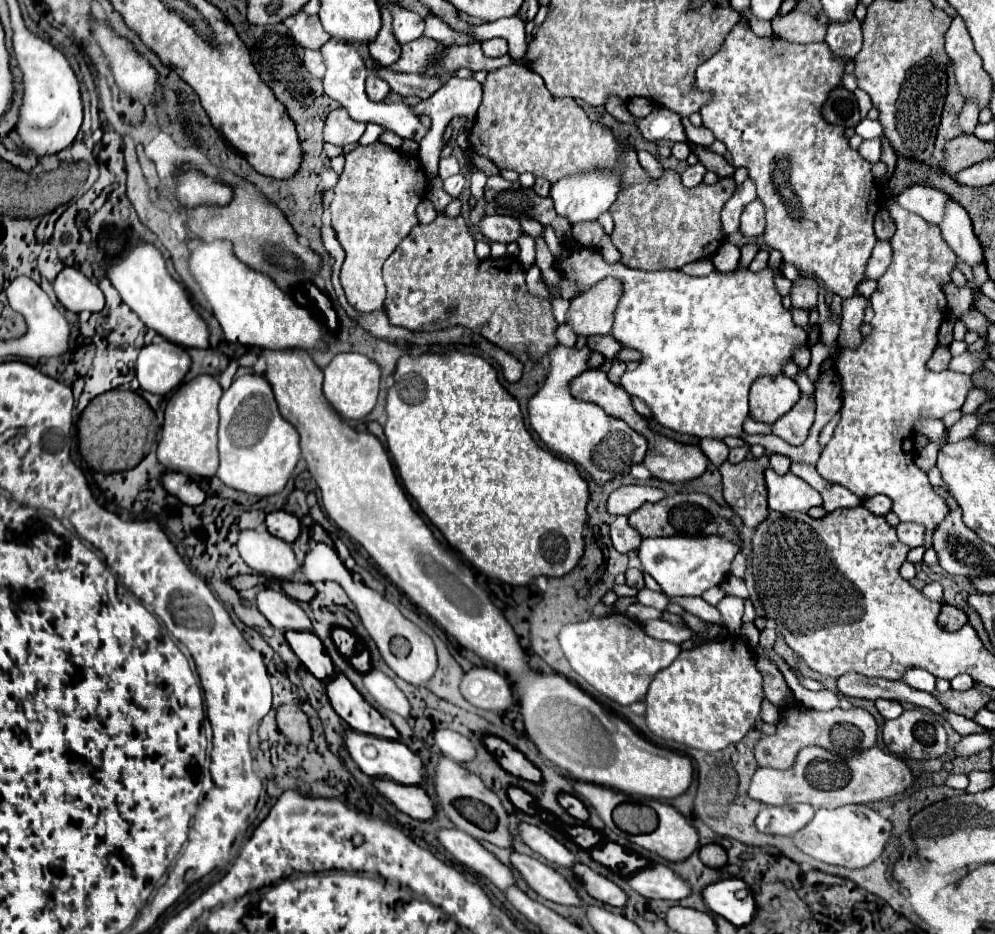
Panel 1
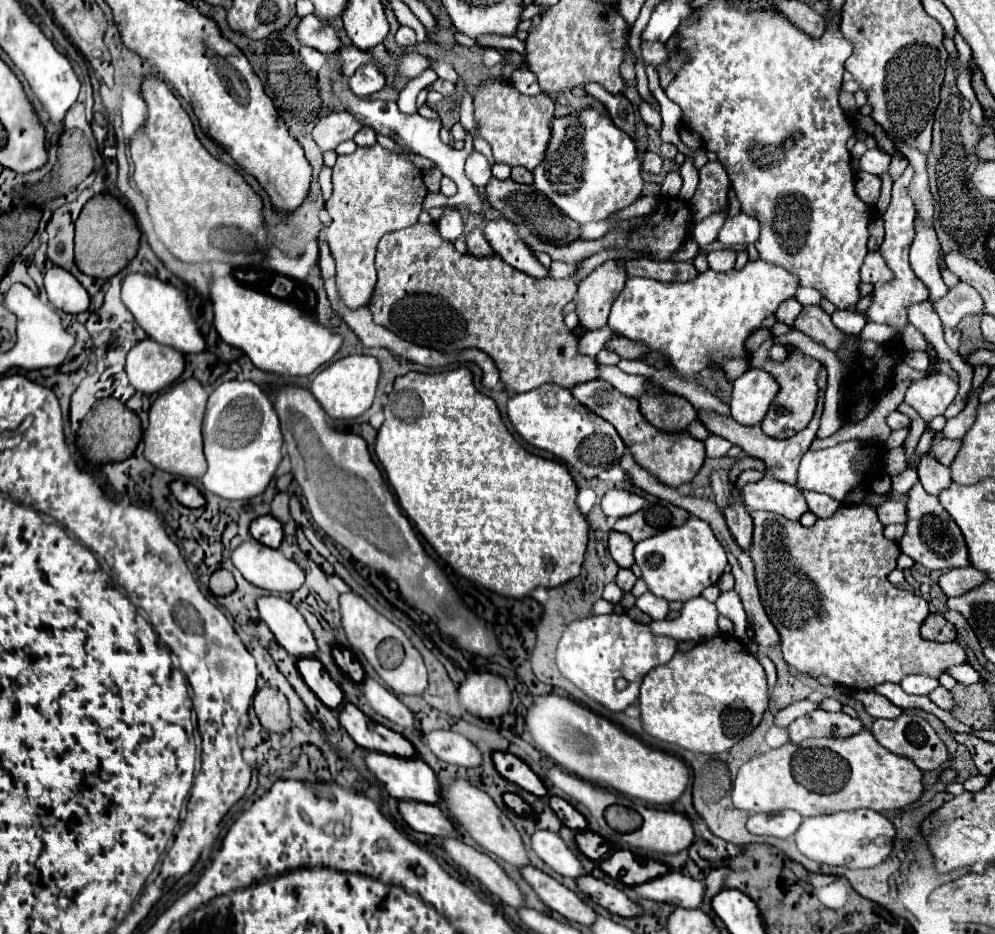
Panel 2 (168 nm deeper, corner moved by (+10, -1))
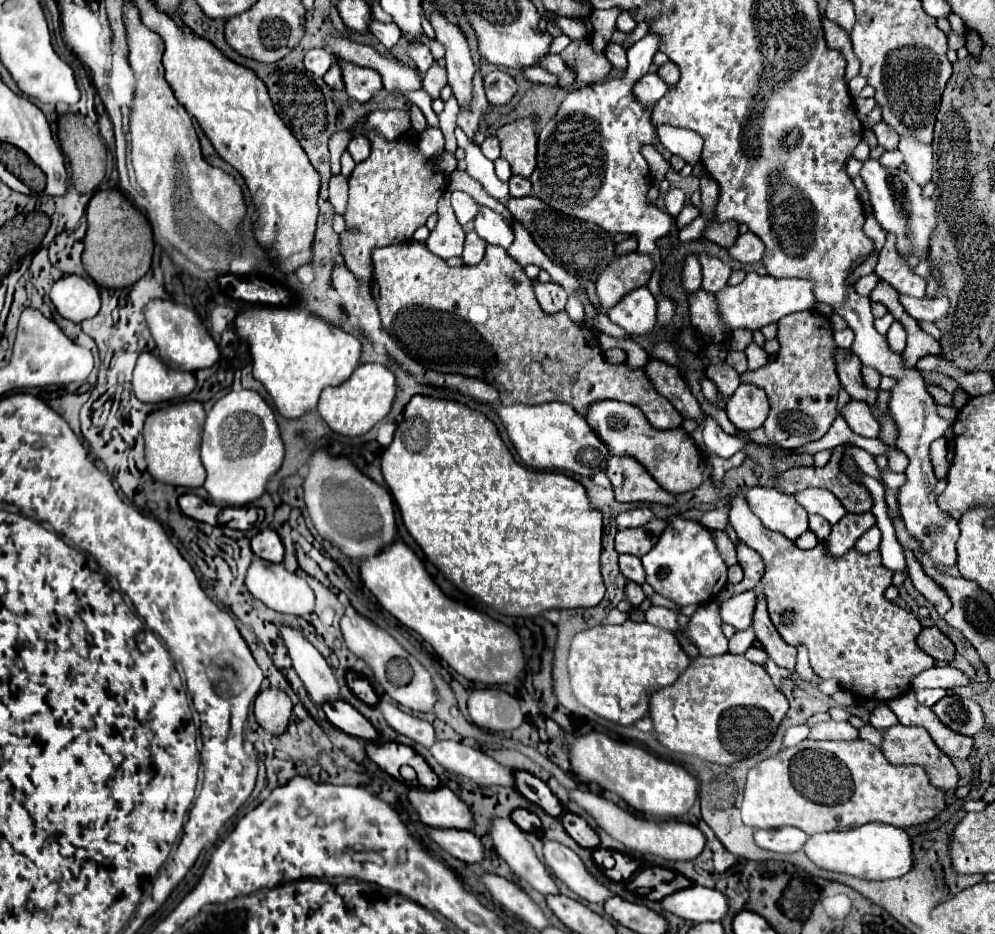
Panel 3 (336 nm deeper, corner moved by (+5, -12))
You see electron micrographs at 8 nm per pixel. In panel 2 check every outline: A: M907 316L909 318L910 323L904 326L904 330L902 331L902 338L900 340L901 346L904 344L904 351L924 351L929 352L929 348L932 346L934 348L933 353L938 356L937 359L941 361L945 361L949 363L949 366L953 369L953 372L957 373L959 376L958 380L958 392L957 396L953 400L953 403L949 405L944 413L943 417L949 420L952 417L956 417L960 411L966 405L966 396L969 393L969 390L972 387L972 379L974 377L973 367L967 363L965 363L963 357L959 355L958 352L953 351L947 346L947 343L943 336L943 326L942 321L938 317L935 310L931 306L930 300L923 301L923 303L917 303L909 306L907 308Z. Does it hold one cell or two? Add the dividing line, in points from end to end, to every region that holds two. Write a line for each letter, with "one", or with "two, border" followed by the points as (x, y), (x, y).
A: two, border (910, 323), (922, 334), (931, 345)

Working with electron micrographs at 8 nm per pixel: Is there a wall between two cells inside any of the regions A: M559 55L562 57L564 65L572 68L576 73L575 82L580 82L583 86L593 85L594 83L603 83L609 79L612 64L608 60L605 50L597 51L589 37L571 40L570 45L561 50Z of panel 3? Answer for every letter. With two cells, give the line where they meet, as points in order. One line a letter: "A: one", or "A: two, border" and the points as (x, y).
A: one

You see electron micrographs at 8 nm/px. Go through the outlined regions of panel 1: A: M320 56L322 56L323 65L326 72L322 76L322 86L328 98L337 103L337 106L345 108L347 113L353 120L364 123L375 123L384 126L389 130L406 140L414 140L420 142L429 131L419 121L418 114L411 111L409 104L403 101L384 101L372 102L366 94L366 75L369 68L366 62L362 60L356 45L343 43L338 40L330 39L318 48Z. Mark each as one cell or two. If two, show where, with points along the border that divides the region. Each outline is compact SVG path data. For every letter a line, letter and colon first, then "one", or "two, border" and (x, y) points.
A: one

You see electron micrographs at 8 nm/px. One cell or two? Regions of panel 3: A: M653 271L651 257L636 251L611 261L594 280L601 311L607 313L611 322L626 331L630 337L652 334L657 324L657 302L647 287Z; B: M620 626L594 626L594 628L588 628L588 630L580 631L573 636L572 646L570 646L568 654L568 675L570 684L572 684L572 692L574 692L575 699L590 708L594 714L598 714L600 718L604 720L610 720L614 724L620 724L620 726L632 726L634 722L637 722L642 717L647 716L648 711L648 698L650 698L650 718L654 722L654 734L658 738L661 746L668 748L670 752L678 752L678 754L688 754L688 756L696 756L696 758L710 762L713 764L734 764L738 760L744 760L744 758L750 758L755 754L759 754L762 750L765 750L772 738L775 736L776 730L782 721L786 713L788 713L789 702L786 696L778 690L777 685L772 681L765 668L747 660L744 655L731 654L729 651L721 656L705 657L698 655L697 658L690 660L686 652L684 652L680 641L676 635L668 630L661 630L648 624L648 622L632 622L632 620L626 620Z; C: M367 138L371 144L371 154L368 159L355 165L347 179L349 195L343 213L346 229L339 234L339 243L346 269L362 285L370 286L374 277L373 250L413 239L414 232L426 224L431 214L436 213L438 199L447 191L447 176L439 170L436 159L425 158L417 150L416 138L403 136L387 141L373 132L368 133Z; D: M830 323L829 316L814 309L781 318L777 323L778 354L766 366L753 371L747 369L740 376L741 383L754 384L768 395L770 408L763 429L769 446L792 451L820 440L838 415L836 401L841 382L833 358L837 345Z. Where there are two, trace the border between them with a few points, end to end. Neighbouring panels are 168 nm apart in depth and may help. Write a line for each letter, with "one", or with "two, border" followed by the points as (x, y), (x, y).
A: two, border (646, 286), (641, 285), (626, 293), (607, 313)
B: two, border (691, 660), (672, 683), (655, 690), (650, 697)
C: one
D: one

